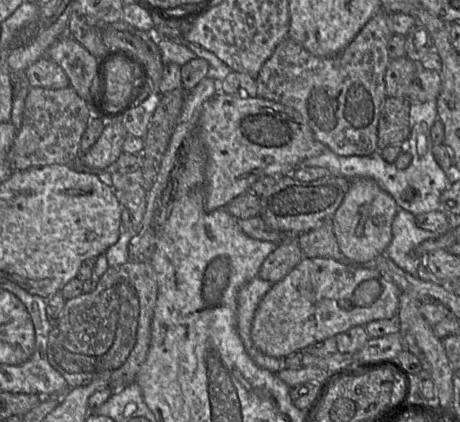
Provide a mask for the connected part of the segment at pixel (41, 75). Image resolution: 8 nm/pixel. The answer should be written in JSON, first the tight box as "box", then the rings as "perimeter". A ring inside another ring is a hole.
{"box":[24,56,70,89],"perimeter":[[[46,56],[32,63],[24,73],[31,87],[63,89],[70,85],[63,69]]]}

